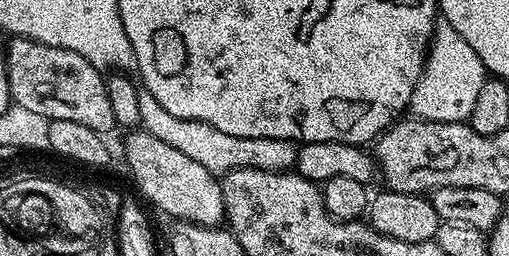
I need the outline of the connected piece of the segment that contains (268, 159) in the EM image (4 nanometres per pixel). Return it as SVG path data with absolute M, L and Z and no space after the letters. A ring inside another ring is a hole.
M140 90L137 94L138 106L141 107L141 120L143 131L154 134L161 142L174 146L182 154L186 154L201 166L206 166L217 178L223 178L228 172L253 168L254 170L266 170L267 172L287 172L296 167L295 140L283 140L282 138L238 138L238 134L226 134L222 130L214 130L206 122L178 118L170 114L170 110L164 109L149 92Z

